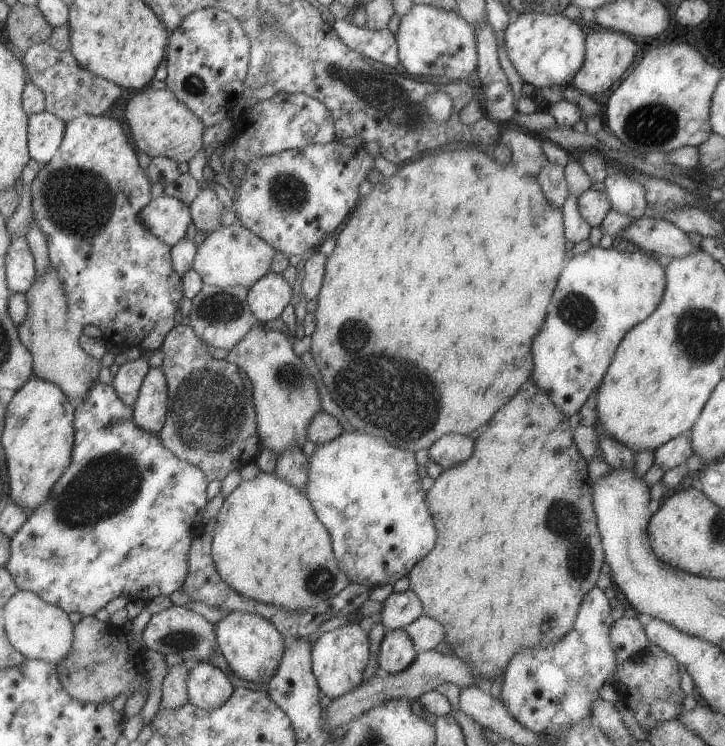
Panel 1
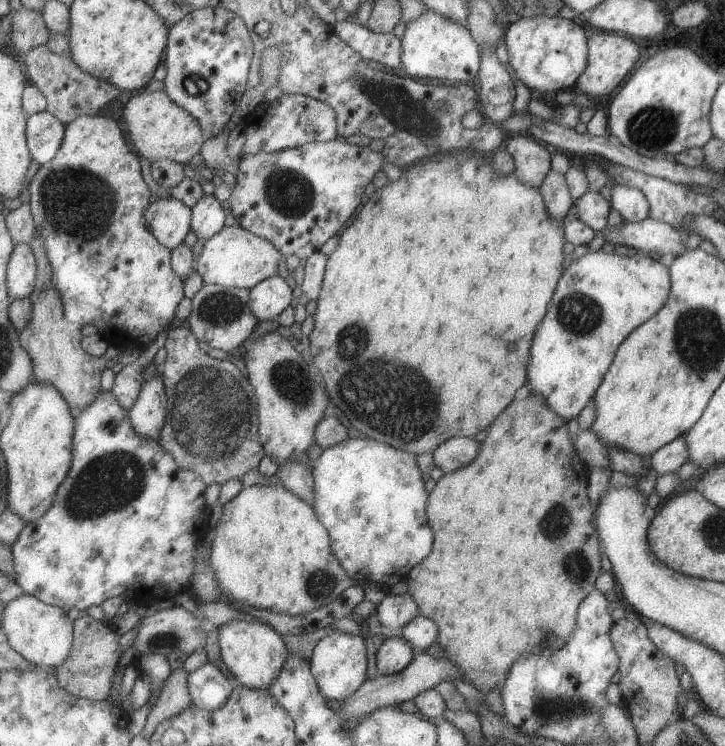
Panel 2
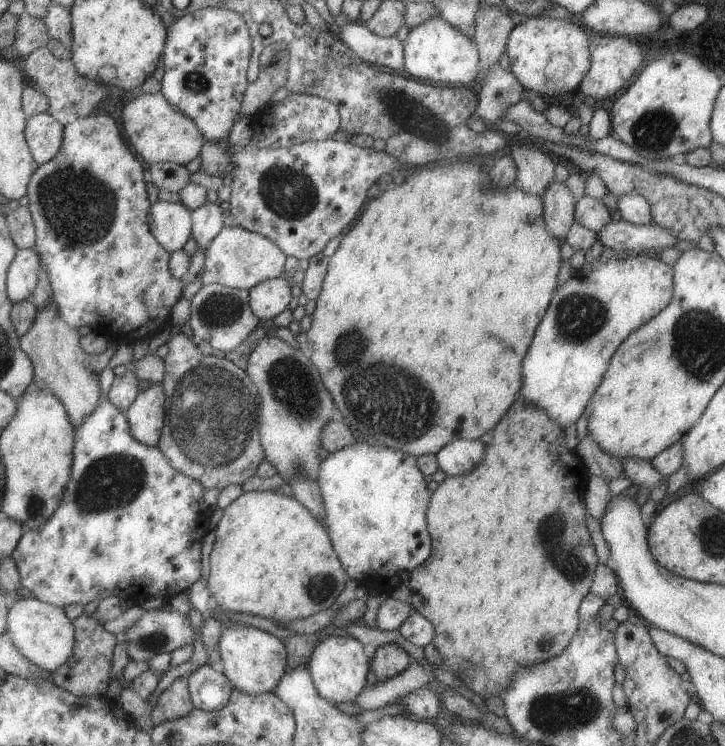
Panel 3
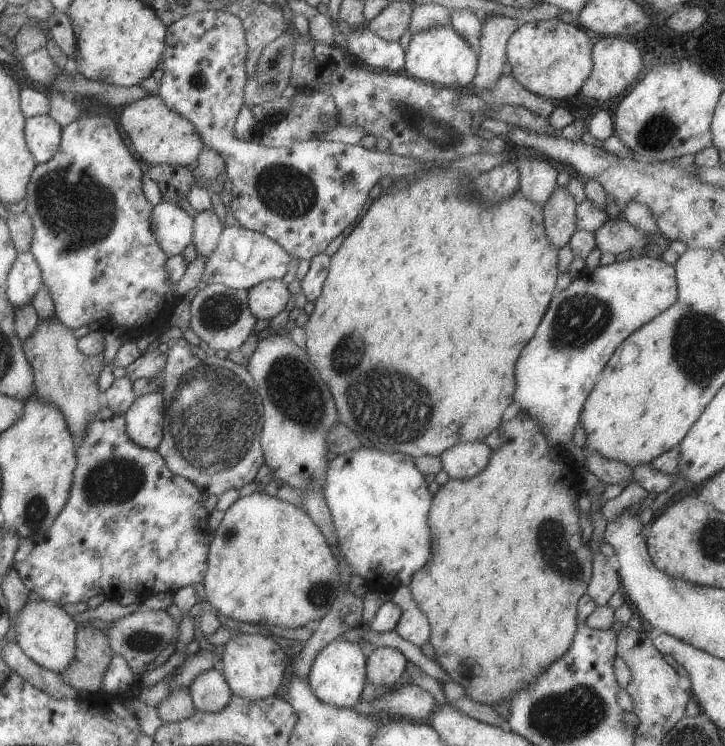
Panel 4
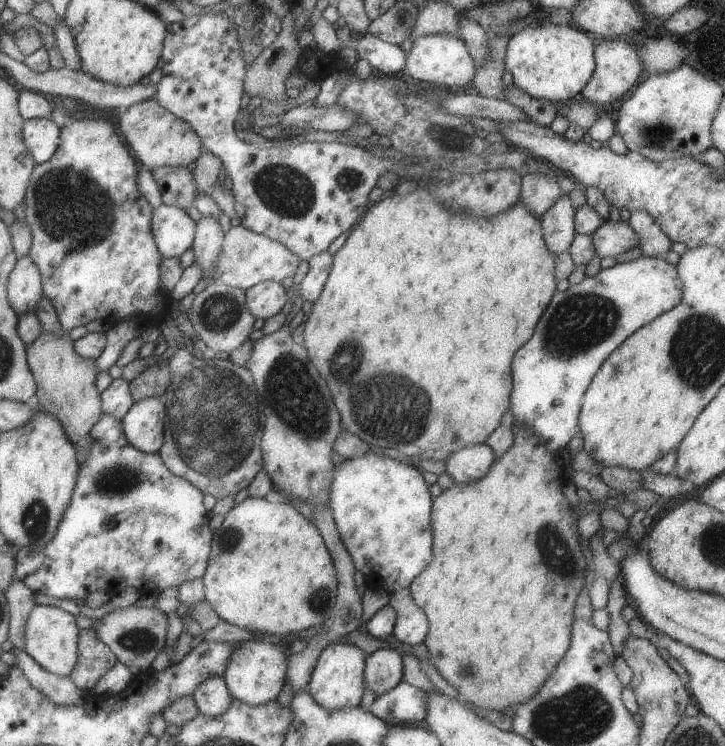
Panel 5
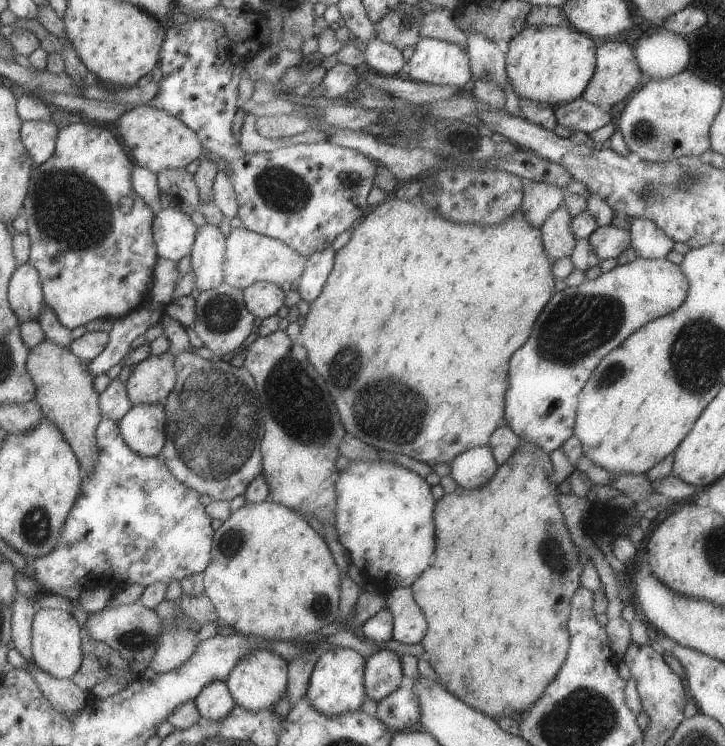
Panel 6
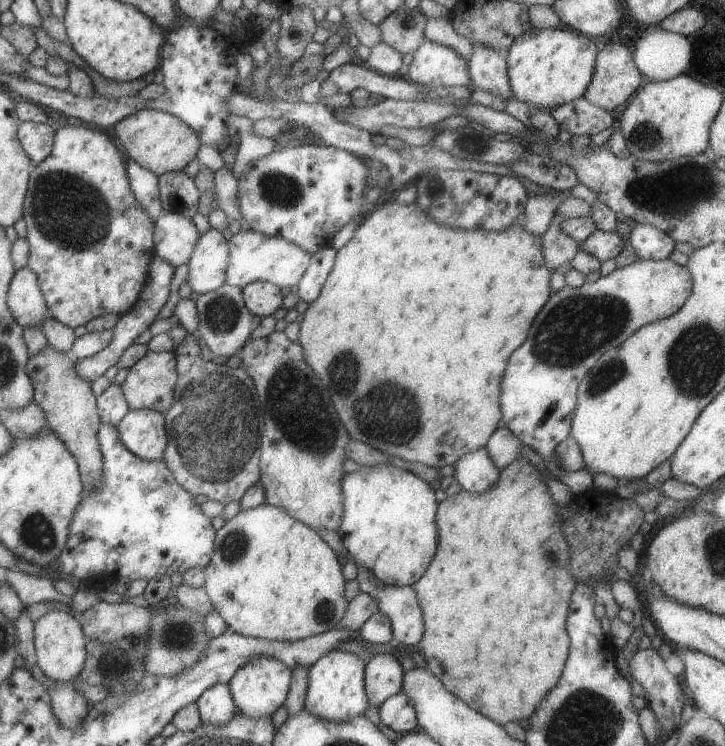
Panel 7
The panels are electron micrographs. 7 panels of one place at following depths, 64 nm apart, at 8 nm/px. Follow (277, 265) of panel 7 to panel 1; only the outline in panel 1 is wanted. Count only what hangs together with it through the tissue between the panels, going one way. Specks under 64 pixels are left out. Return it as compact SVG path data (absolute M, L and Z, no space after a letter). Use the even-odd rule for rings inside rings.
M235 222L231 226L218 227L215 231L207 233L207 237L196 248L196 254L192 261L192 270L201 278L202 285L214 285L217 287L233 287L240 285L249 289L259 278L270 272L270 264L273 256L272 247L254 236L249 230Z

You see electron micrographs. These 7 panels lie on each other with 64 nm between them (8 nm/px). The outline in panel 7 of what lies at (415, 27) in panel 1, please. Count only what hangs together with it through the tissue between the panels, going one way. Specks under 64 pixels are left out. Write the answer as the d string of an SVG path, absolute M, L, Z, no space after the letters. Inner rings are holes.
M424 40L412 57L406 79L419 86L457 88L470 83L465 60L451 48Z

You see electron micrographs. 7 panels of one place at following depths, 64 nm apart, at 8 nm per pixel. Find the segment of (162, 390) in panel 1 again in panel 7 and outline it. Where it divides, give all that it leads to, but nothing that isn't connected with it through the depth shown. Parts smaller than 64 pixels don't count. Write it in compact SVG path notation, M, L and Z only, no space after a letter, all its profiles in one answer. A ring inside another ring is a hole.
M142 408L128 410L115 425L123 446L141 460L163 460L167 442L164 414Z

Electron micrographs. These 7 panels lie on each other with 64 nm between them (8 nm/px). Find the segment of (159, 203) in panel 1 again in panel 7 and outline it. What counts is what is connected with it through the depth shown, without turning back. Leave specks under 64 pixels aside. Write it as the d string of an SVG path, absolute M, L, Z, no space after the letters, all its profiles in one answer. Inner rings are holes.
M164 212L153 225L154 255L174 267L187 264L199 235L191 219L177 212Z

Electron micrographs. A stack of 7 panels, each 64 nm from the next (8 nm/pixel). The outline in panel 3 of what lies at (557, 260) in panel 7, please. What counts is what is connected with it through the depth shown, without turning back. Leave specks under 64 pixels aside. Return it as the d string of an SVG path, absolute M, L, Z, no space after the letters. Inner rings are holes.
M556 179L546 185L540 198L547 231L551 232L559 241L564 242L568 227L574 220L576 201L565 187L564 182L558 182Z

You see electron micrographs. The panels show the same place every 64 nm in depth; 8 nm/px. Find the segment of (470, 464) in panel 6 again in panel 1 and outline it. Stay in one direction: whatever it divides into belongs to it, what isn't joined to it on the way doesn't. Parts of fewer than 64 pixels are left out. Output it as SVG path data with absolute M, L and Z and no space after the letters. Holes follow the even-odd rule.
M448 433L445 436L438 437L427 453L429 460L441 466L441 469L447 469L458 463L464 462L471 456L474 440L467 435Z

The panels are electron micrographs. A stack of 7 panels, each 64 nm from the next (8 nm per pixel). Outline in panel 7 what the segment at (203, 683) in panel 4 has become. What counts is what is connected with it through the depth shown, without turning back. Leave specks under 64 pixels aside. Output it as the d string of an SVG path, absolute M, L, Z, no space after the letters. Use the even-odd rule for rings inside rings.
M217 683L206 688L195 702L200 719L205 724L225 726L236 713L228 683Z

